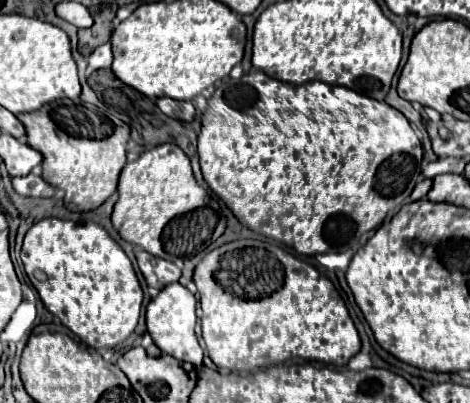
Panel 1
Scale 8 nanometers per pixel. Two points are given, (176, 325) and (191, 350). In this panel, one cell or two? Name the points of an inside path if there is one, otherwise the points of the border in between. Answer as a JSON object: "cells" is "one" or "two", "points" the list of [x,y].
{"cells":"one","points":[[187,337]]}

